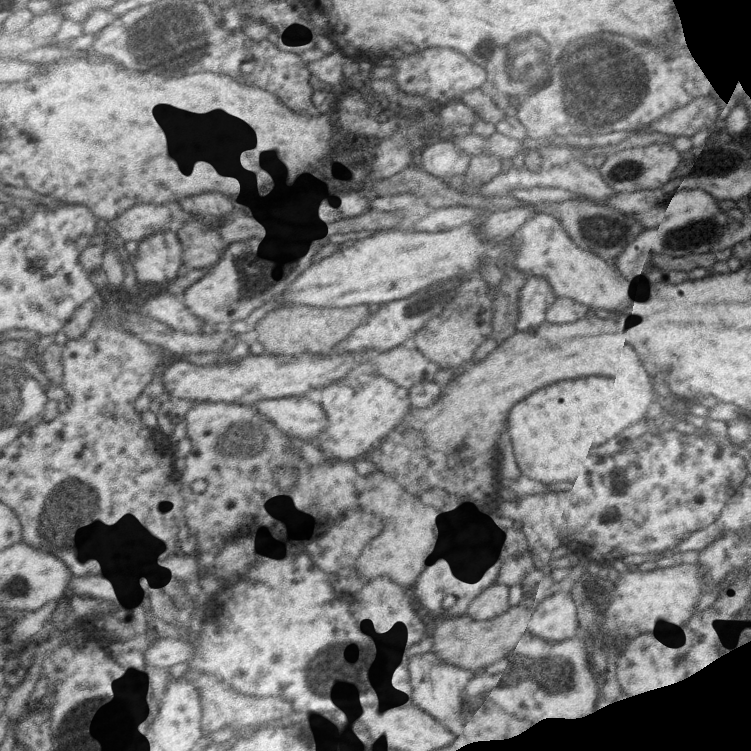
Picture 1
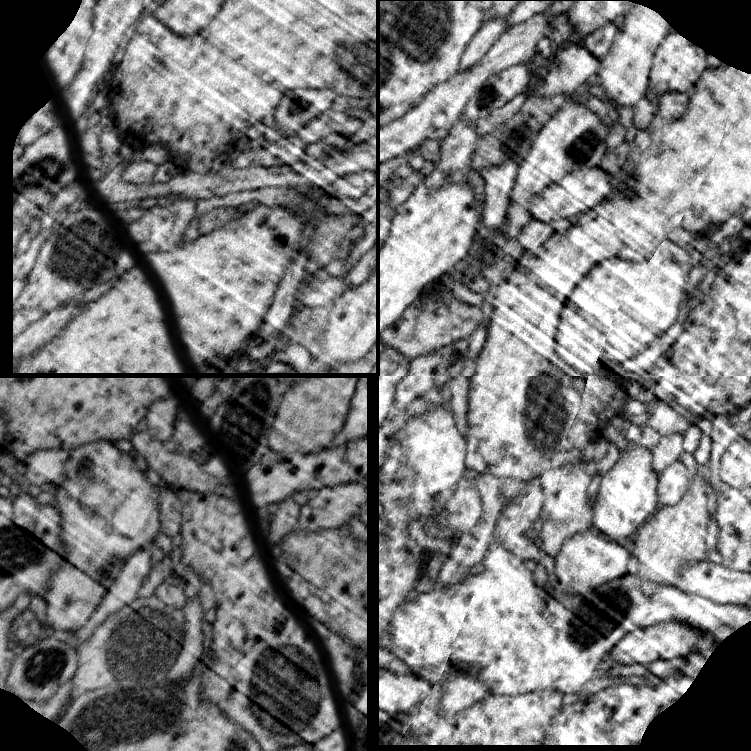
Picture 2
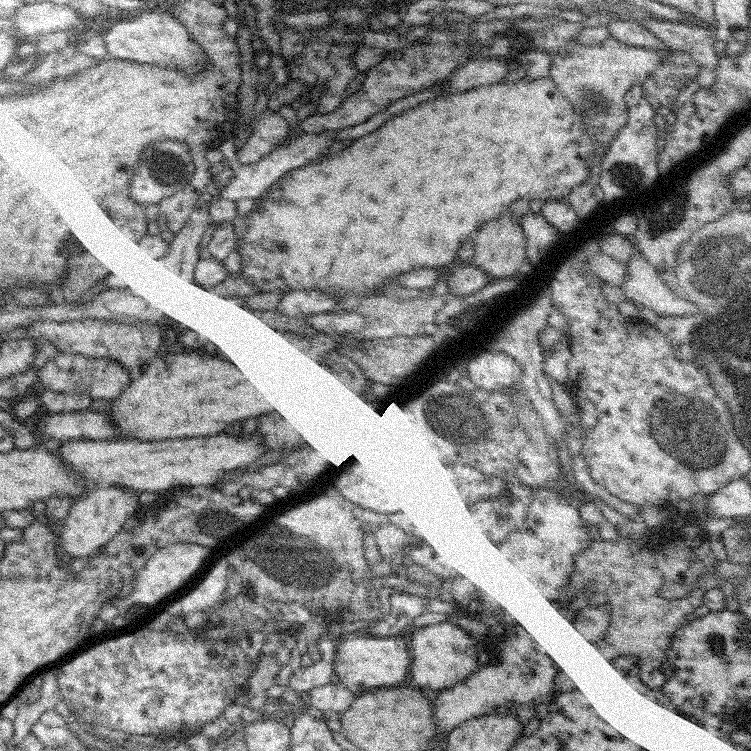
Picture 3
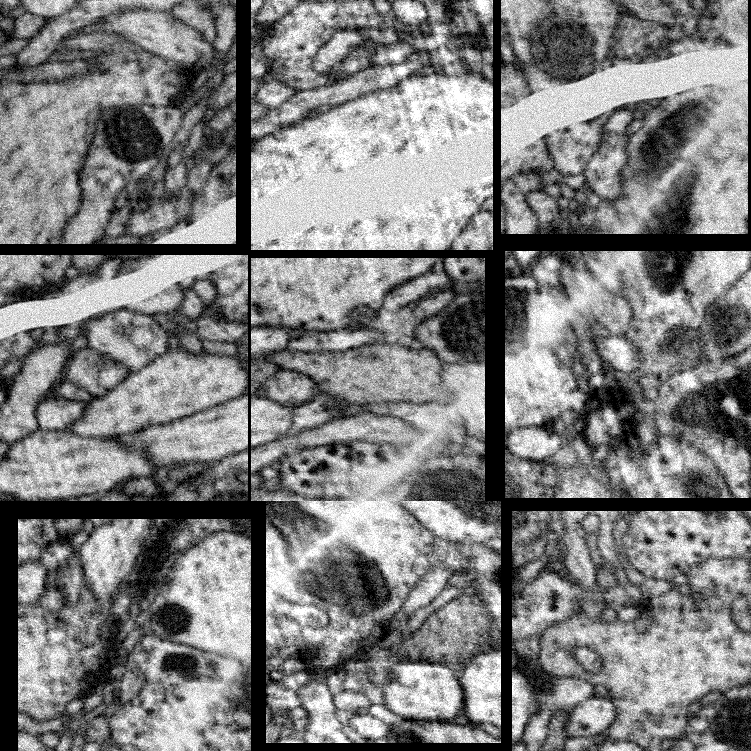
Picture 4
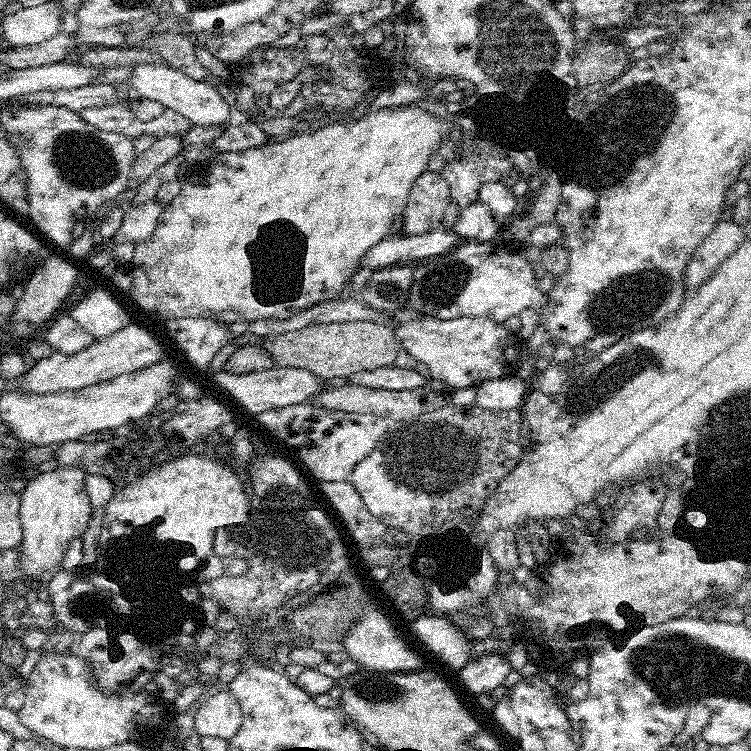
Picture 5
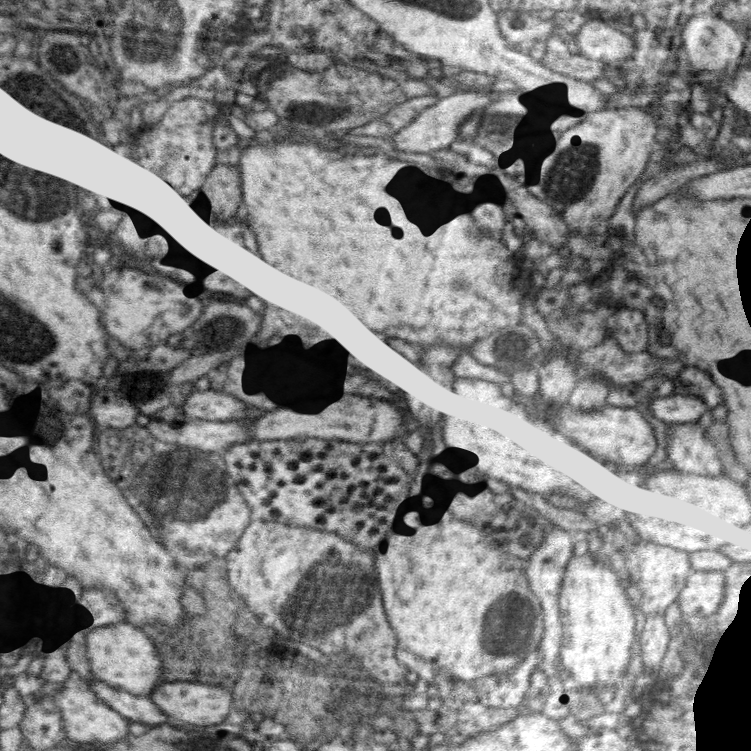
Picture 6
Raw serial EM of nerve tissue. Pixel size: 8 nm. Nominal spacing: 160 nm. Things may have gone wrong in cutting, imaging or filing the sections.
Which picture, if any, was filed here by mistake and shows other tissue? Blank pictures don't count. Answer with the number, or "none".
none

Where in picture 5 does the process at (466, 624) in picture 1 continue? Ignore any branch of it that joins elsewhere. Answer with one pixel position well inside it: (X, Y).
(419, 712)

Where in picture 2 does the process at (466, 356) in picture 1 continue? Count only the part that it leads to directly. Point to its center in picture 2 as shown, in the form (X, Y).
(436, 318)

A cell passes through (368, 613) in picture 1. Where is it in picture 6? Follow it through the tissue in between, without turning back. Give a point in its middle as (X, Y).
(126, 657)

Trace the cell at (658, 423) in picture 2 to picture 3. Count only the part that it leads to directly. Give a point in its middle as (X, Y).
(268, 667)

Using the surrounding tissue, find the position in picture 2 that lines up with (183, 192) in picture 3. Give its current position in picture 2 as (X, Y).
(312, 123)

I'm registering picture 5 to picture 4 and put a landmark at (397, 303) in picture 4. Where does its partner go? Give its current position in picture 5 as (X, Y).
(347, 271)

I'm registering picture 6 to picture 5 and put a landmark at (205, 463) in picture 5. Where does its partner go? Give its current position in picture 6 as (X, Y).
(439, 529)

